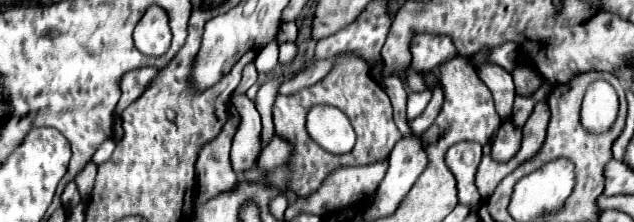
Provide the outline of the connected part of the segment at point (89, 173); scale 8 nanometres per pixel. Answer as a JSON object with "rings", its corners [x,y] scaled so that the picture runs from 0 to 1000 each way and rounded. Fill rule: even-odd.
{"rings":[[[137,734],[134,761],[118,797],[118,824],[121,824],[125,869],[128,869],[131,896],[140,896],[140,878],[147,860],[147,833],[150,833],[150,788],[153,788],[153,743]]]}

